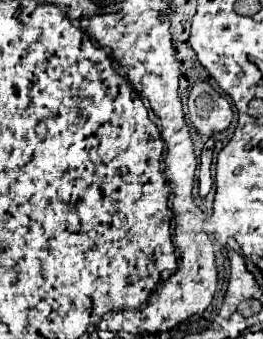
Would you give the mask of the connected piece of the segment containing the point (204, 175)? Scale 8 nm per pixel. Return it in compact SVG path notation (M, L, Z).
M209 138L205 142L205 148L201 152L201 166L199 166L199 194L201 196L207 196L209 190L211 190L211 156L213 156L213 144L215 140Z

